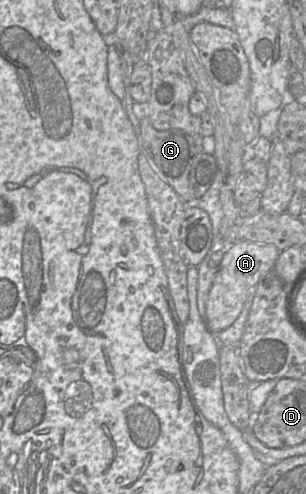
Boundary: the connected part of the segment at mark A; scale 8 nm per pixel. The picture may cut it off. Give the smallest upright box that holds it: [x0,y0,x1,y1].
[204,240,280,333]

